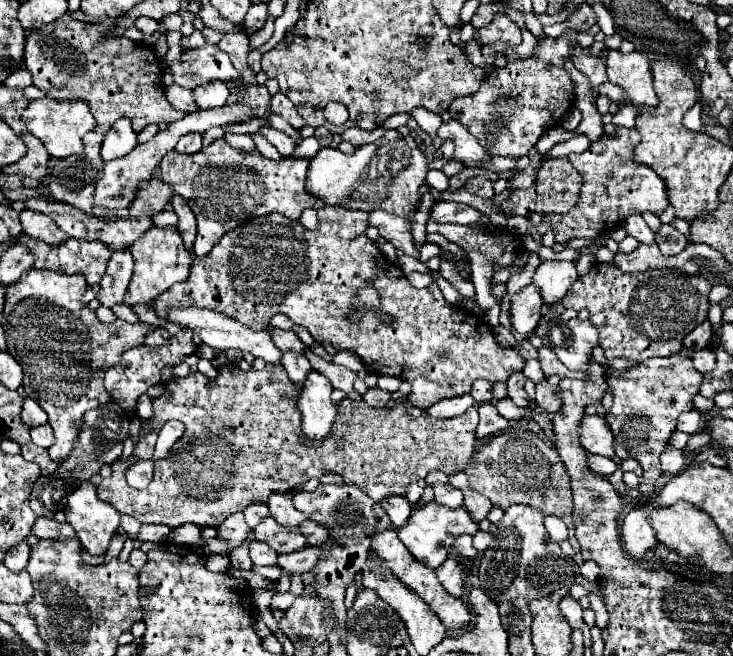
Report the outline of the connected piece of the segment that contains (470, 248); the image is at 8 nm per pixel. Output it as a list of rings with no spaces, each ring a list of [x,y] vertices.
[[[432,219],[428,221],[428,233],[440,233],[444,235],[448,241],[454,241],[458,243],[460,247],[464,247],[470,255],[470,279],[474,283],[474,289],[476,289],[476,303],[486,309],[486,321],[496,327],[498,325],[498,313],[500,313],[500,305],[496,301],[496,297],[490,293],[490,277],[494,273],[494,259],[502,255],[502,247],[500,247],[500,239],[490,235],[484,227],[468,227],[468,225],[456,225],[456,223],[434,223]]]

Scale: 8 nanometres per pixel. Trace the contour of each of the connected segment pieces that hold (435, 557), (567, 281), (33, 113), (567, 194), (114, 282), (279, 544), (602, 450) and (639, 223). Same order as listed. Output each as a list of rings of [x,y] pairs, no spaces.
[[[418,501],[418,503],[412,505],[412,513],[410,513],[410,519],[406,521],[406,525],[402,525],[402,529],[398,529],[398,527],[392,527],[392,529],[398,533],[400,541],[408,547],[408,551],[410,551],[422,565],[426,565],[426,567],[430,567],[430,569],[436,569],[436,567],[440,567],[440,565],[444,563],[444,559],[448,557],[454,539],[456,539],[458,535],[466,533],[466,529],[464,529],[466,523],[464,523],[464,521],[468,521],[468,513],[462,511],[460,507],[448,509],[448,507],[438,505],[436,501],[430,501],[430,503]]]
[[[542,261],[534,271],[534,283],[540,287],[544,303],[560,301],[576,279],[578,273],[572,261]]]
[[[48,97],[32,101],[28,105],[26,113],[22,113],[22,119],[28,125],[28,133],[38,137],[44,143],[44,147],[48,149],[48,153],[56,159],[64,159],[64,157],[82,153],[84,151],[82,137],[96,127],[96,119],[84,101],[70,103],[70,101],[52,101]]]
[[[556,157],[542,163],[536,179],[538,197],[532,201],[532,213],[566,215],[578,203],[582,175],[570,165],[568,157]]]
[[[128,249],[112,251],[110,261],[106,265],[106,273],[100,281],[100,291],[96,295],[96,299],[104,307],[124,303],[124,293],[126,293],[126,287],[130,283],[132,269],[134,269],[134,261],[132,261],[132,255]]]
[[[266,517],[256,525],[254,539],[268,543],[270,547],[276,549],[276,553],[290,553],[290,551],[302,549],[306,545],[306,537],[298,529],[286,531],[272,517]]]
[[[584,415],[580,431],[580,443],[588,453],[602,455],[608,459],[614,457],[614,435],[602,417]]]
[[[630,215],[624,221],[624,229],[626,229],[628,235],[636,237],[640,243],[646,243],[646,245],[654,243],[654,231],[646,225],[646,221],[642,219],[642,215]]]

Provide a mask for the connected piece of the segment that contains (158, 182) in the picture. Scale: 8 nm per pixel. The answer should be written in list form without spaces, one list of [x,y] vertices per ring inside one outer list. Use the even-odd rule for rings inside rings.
[[[152,177],[150,181],[142,181],[142,189],[138,189],[138,197],[134,197],[130,205],[130,215],[156,215],[162,211],[162,207],[170,201],[174,195],[174,189],[166,185],[162,179]]]

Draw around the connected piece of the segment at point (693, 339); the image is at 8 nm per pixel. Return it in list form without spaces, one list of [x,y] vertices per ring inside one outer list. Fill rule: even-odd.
[[[704,321],[702,325],[698,325],[694,331],[690,331],[684,339],[684,347],[694,353],[694,351],[700,351],[704,347],[708,347],[712,341],[712,325],[710,321]]]

